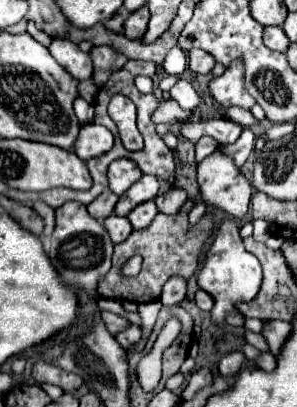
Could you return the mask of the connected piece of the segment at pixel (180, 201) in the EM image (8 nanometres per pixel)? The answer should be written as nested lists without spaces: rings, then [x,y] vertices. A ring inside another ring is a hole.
[[[176,187],[176,189],[168,189],[164,195],[158,195],[154,201],[156,201],[156,207],[158,207],[158,211],[160,213],[166,213],[166,215],[176,215],[180,209],[182,209],[182,205],[186,203],[186,191],[184,189],[180,189],[180,187]]]

